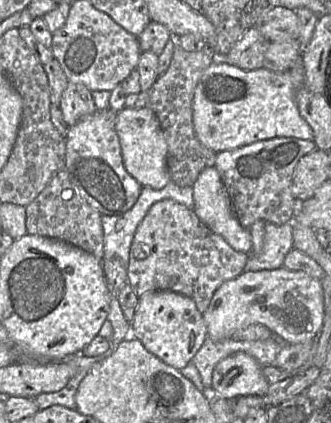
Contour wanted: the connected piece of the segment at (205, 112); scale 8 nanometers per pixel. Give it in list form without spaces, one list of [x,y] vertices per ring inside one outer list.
[[[214,61],[194,91],[192,109],[196,136],[216,153],[275,137],[313,141],[313,130],[300,115],[296,102],[296,93],[303,85],[303,65],[286,72],[265,68],[245,71],[225,61]]]

